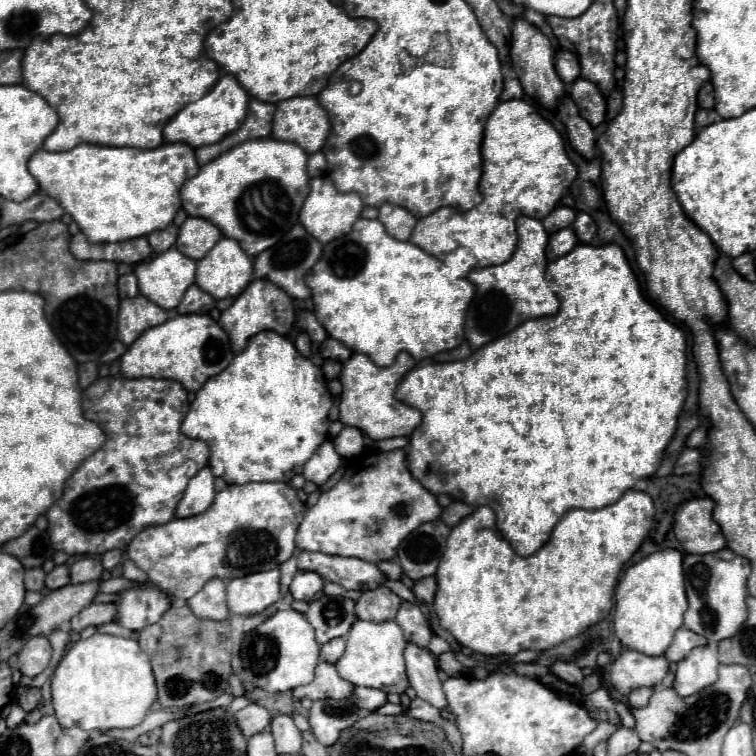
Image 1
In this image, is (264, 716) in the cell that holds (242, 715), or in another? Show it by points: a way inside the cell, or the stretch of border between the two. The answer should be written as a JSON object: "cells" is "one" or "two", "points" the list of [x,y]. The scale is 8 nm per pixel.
{"cells":"one","points":[[253,713]]}

